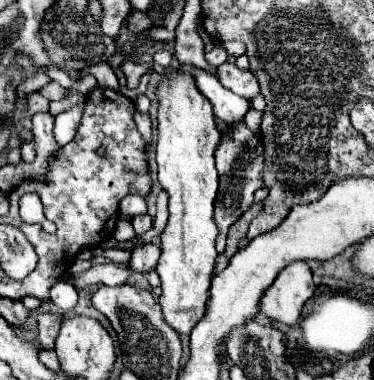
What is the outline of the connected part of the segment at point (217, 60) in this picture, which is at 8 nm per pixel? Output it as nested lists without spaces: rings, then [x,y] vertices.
[[[217,44],[211,52],[207,52],[205,54],[205,60],[211,64],[211,66],[221,66],[223,62],[227,62],[227,52],[225,52],[225,48],[221,46],[221,44]]]

